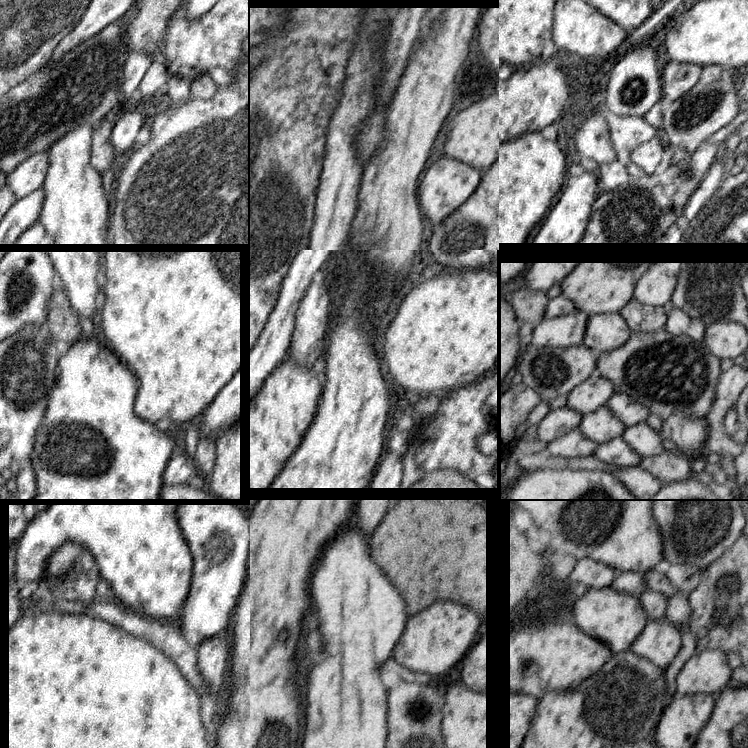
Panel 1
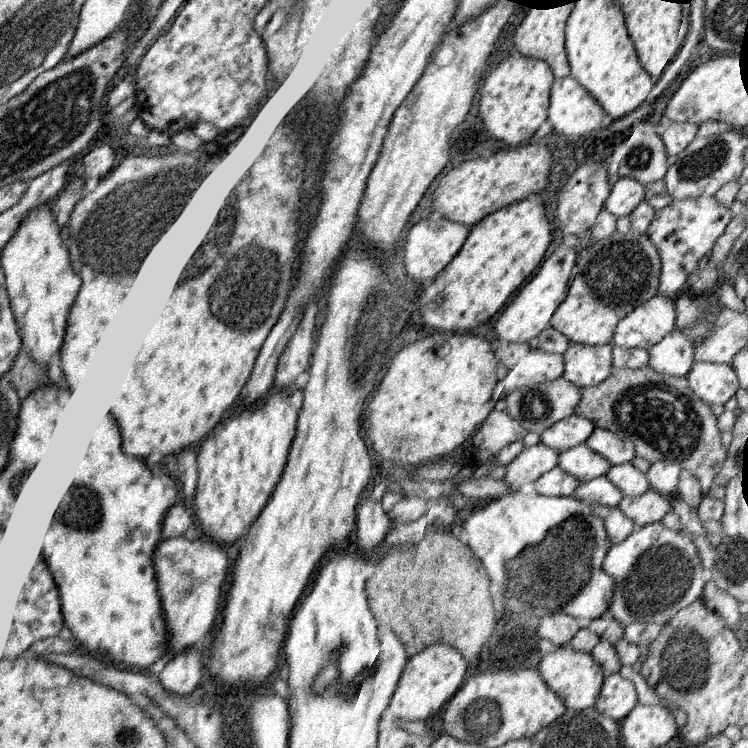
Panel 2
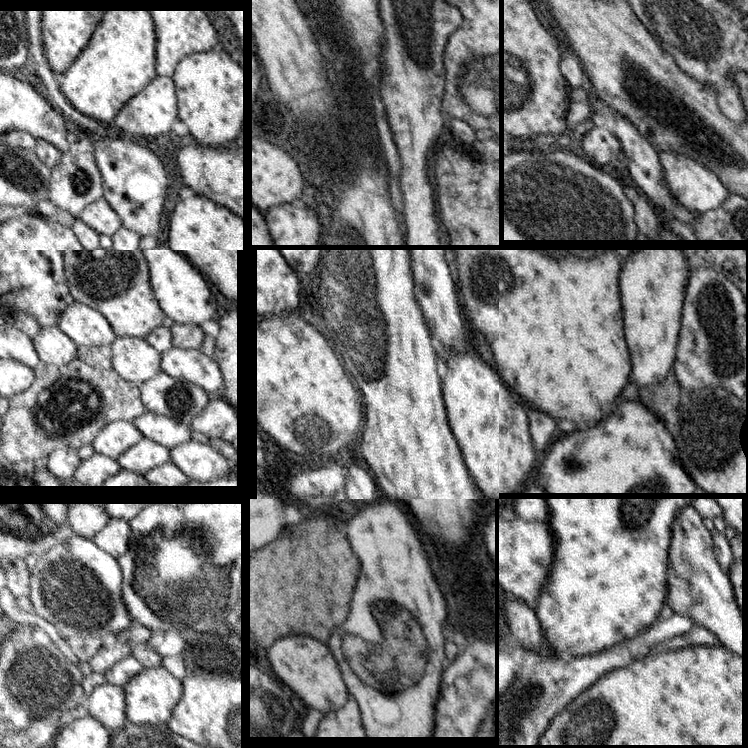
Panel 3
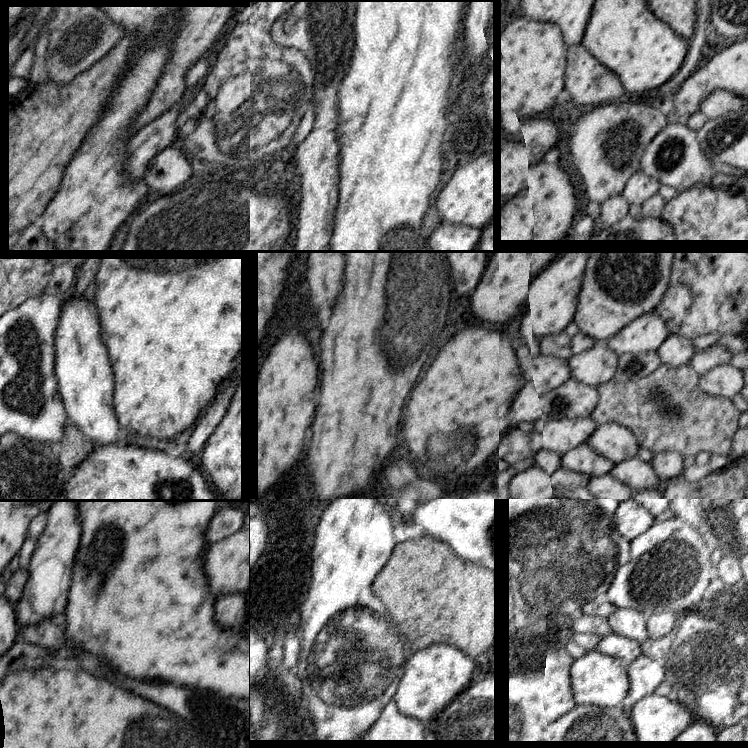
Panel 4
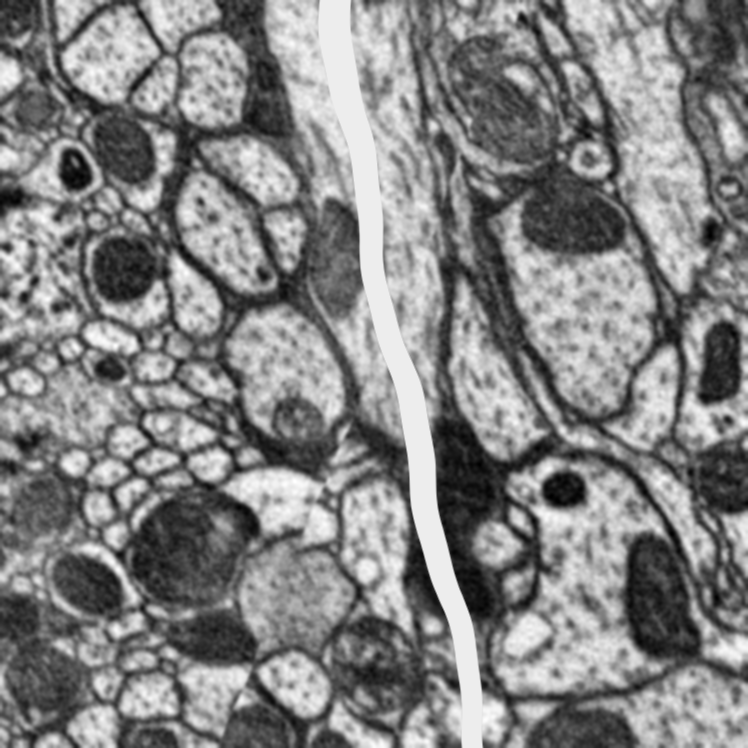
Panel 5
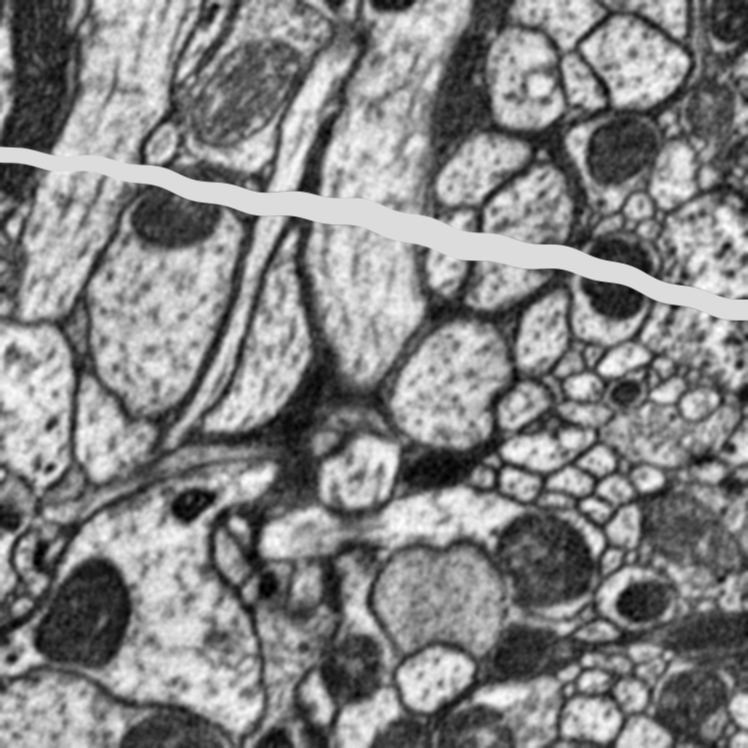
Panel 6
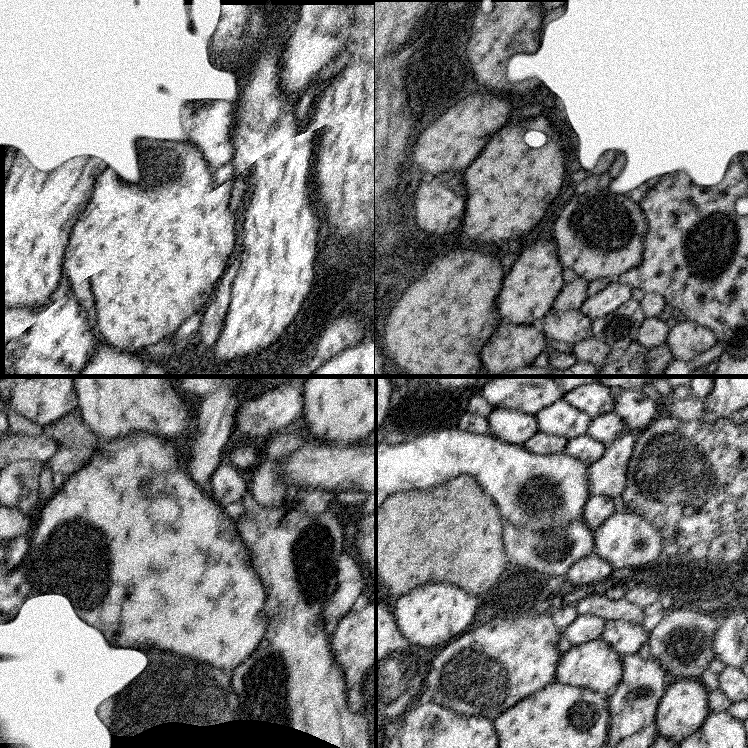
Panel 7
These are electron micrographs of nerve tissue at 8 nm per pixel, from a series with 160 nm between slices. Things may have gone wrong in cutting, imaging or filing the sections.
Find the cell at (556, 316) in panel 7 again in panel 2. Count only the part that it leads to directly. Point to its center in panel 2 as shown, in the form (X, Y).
(585, 365)

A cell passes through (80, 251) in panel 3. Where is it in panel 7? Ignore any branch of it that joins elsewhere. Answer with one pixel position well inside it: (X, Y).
(600, 234)

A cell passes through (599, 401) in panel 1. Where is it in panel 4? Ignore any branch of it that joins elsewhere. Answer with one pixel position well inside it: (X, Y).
(559, 435)

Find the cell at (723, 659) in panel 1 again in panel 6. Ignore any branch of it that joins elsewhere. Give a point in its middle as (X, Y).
(644, 743)

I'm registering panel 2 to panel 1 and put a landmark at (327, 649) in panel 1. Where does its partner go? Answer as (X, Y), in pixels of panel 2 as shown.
(308, 707)

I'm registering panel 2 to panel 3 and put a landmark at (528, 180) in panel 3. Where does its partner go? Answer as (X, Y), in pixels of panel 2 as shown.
(178, 190)

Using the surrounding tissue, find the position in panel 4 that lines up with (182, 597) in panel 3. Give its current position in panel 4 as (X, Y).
(565, 573)

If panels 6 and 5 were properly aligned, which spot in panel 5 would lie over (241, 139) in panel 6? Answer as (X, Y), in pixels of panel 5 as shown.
(514, 159)

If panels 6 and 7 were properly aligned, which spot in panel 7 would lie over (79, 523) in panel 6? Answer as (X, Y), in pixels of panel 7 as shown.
(76, 455)

